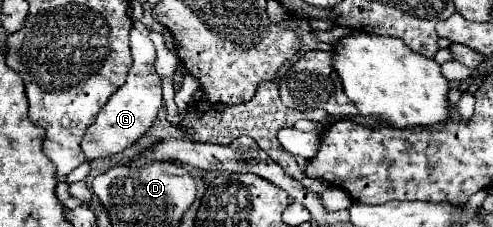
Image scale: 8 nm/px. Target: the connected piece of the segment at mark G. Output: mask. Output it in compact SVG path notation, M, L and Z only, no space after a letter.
M143 31L131 35L131 55L133 55L133 65L127 73L125 85L111 95L107 105L97 115L97 121L87 129L83 137L81 147L87 161L105 159L129 149L151 127L163 105L163 85L153 85L151 63L147 69L147 61L143 61Z

